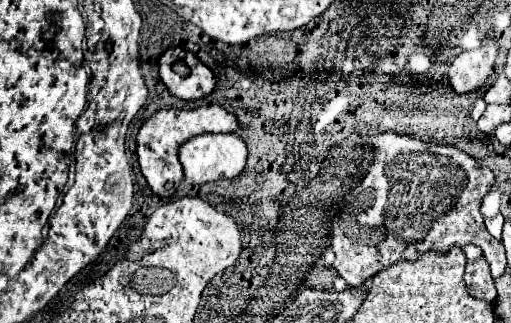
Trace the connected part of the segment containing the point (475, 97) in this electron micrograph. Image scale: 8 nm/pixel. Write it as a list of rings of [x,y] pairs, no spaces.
[[[473,92],[461,95],[462,97],[460,97],[460,99],[462,99],[462,101],[470,101],[470,103],[472,103],[472,111],[470,111],[470,115],[472,115],[472,119],[477,123],[487,107],[487,103],[483,99],[484,93]]]

